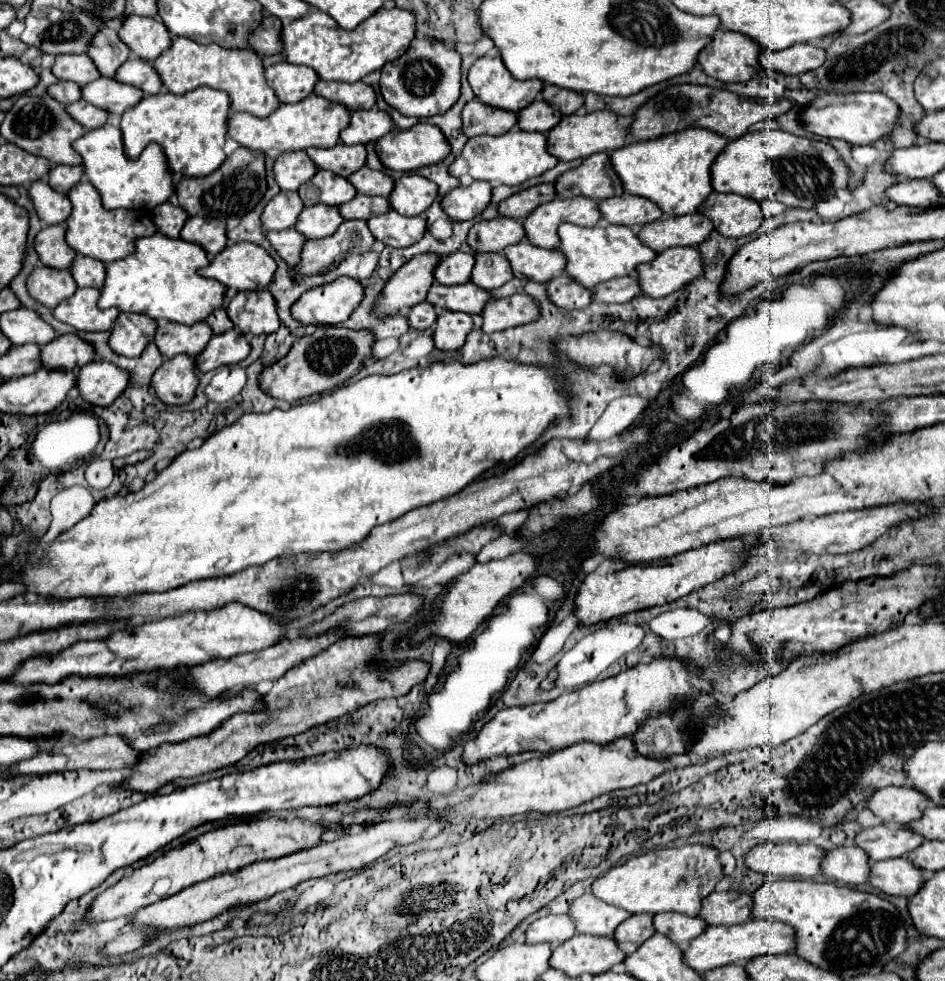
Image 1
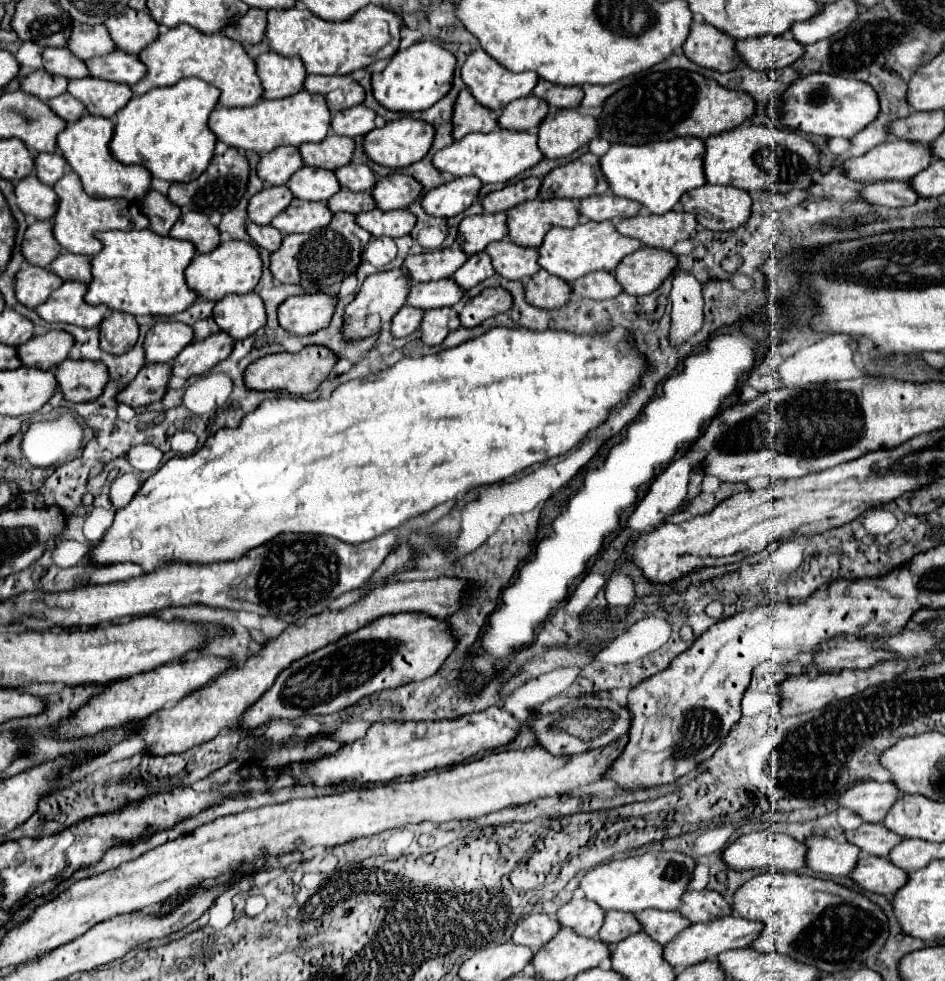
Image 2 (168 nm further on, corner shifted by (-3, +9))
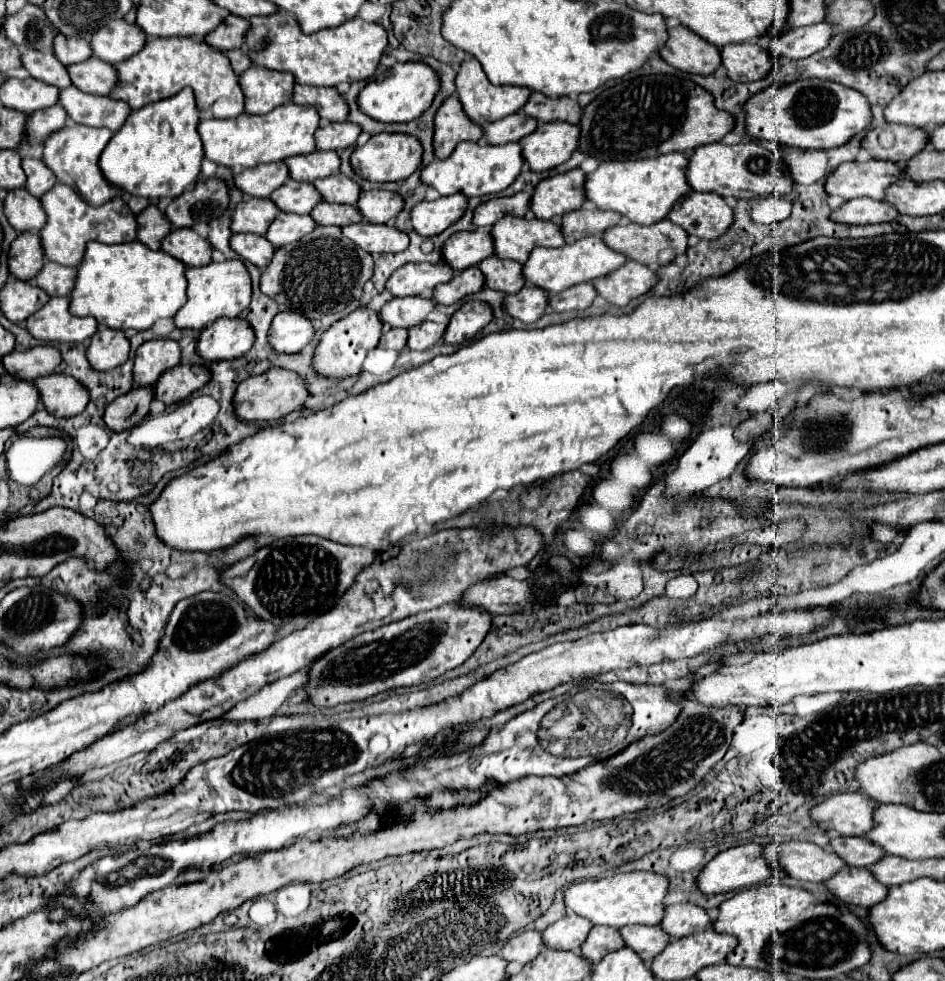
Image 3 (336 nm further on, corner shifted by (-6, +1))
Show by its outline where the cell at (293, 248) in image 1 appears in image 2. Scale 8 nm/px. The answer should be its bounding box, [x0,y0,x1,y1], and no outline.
[245,222,283,252]

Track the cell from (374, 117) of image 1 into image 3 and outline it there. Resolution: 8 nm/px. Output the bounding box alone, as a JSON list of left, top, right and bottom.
[316,122,362,150]

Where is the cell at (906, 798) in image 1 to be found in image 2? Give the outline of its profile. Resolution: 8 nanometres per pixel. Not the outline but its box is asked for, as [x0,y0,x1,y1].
[837,782,901,824]

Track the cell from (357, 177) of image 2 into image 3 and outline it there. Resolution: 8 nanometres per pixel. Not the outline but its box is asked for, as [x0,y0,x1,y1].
[314,174,362,204]

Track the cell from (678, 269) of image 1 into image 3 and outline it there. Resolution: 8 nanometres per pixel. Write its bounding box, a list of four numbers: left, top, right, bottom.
[594,260,658,306]

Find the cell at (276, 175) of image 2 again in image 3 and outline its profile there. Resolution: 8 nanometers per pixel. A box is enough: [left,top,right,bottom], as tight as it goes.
[236,162,290,198]

